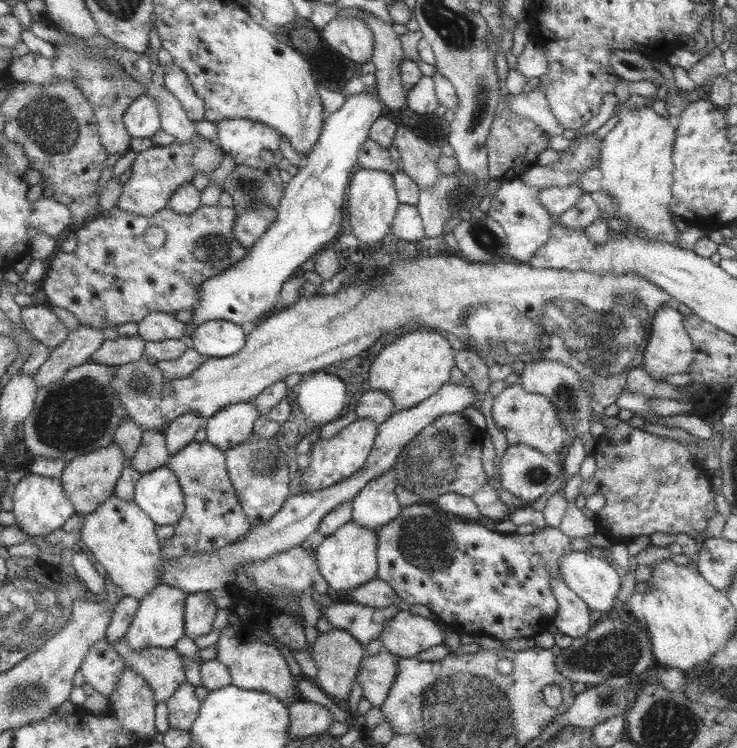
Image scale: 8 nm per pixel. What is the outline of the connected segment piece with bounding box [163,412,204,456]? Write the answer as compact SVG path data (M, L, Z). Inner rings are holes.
M188 412L182 415L177 415L166 430L163 431L166 449L170 456L181 450L189 441L193 441L193 435L199 426L204 424L204 418L197 413Z

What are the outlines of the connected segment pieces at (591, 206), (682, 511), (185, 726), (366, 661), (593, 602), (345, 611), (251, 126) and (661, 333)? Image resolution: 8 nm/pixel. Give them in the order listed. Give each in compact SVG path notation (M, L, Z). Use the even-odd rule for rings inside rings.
M583 191L574 205L557 215L557 222L568 229L584 229L601 215L601 208L595 204L590 193Z
M619 419L618 421L619 422L616 425L613 425L613 427L605 428L603 433L595 439L594 451L591 454L594 458L595 472L593 472L592 478L589 478L589 480L582 480L581 486L579 486L579 496L585 497L597 493L603 496L605 500L604 506L595 514L596 518L594 523L596 524L597 532L601 532L601 536L607 538L608 542L611 544L627 543L638 536L649 537L651 534L656 532L669 535L675 535L681 532L681 534L691 536L692 539L701 535L703 530L705 530L705 526L707 526L707 520L709 520L709 518L713 518L717 512L715 512L713 494L711 494L711 490L709 490L709 480L707 480L705 472L703 472L701 468L697 468L697 465L699 464L694 464L694 459L690 456L689 450L677 441L673 441L673 439L659 437L657 435L641 431L638 428L630 427L627 421L621 421Z
M183 682L165 702L168 726L189 732L194 720L198 718L200 701L193 694L193 686Z
M383 648L374 655L365 655L361 660L361 668L357 674L357 684L361 687L361 698L369 701L372 707L378 708L378 706L386 699L390 688L394 682L395 676L397 676L397 662L398 657L394 653L387 652Z
M587 551L563 555L559 562L562 581L582 600L589 610L597 610L604 616L617 606L616 594L620 587L620 576L609 563L590 556Z
M334 601L325 608L319 607L320 616L325 616L325 620L333 629L343 629L350 633L362 645L370 640L378 638L381 627L391 620L399 612L397 606L387 606L387 608L370 608L356 603L339 603Z
M235 118L214 123L218 148L223 154L229 154L235 165L245 165L266 171L269 166L276 165L282 156L279 152L280 137L278 130L271 129L259 121Z
M664 304L655 311L651 323L651 338L647 341L647 348L643 356L639 367L658 382L662 382L661 378L664 376L687 372L689 366L693 364L693 343L685 329L684 316L677 311L675 305Z

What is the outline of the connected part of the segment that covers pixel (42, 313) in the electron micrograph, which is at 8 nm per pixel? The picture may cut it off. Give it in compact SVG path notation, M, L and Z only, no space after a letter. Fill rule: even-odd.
M31 304L23 307L21 314L26 330L50 349L63 344L71 333L65 328L63 322L45 306Z

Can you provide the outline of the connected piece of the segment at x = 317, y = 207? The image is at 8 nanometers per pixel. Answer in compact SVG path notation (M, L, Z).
M367 91L348 95L345 102L323 121L318 143L297 173L284 183L277 218L238 263L203 282L198 290L198 303L191 308L192 317L185 323L186 331L181 340L188 343L193 330L207 321L223 319L233 324L255 324L255 318L261 317L277 302L281 284L291 272L339 232L347 180L362 145L369 139L371 124L381 117L383 110L379 102L377 95Z

